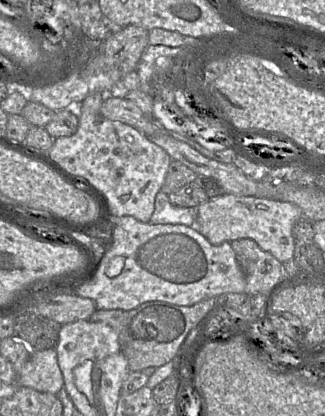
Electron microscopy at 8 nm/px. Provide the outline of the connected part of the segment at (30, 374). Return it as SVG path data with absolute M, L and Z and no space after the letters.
M55 348L34 352L17 377L17 386L57 394L64 386Z

